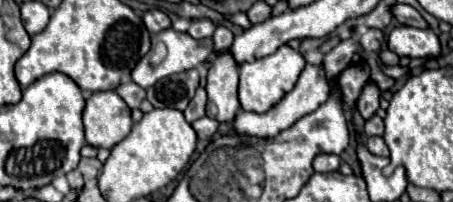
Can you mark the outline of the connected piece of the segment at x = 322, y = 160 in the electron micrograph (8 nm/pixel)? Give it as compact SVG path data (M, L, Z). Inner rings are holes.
M320 153L316 155L316 159L312 161L314 171L318 173L328 173L328 171L336 171L340 167L340 157L338 155L328 155L328 153Z

